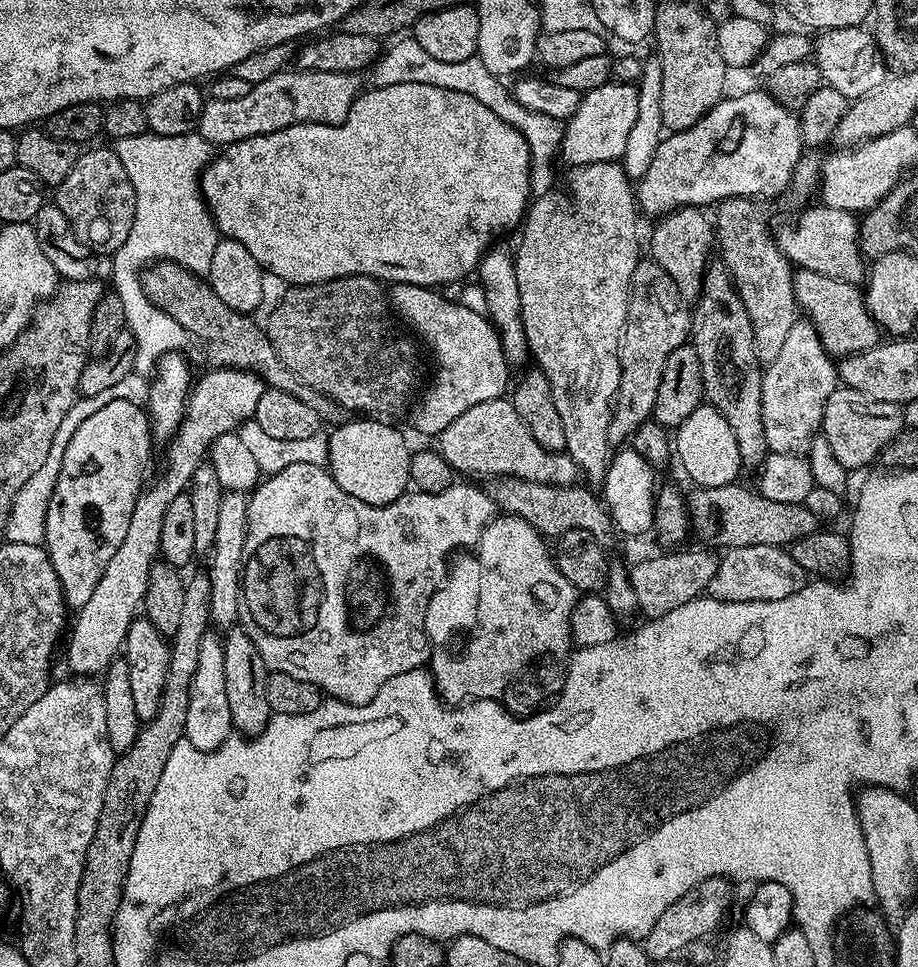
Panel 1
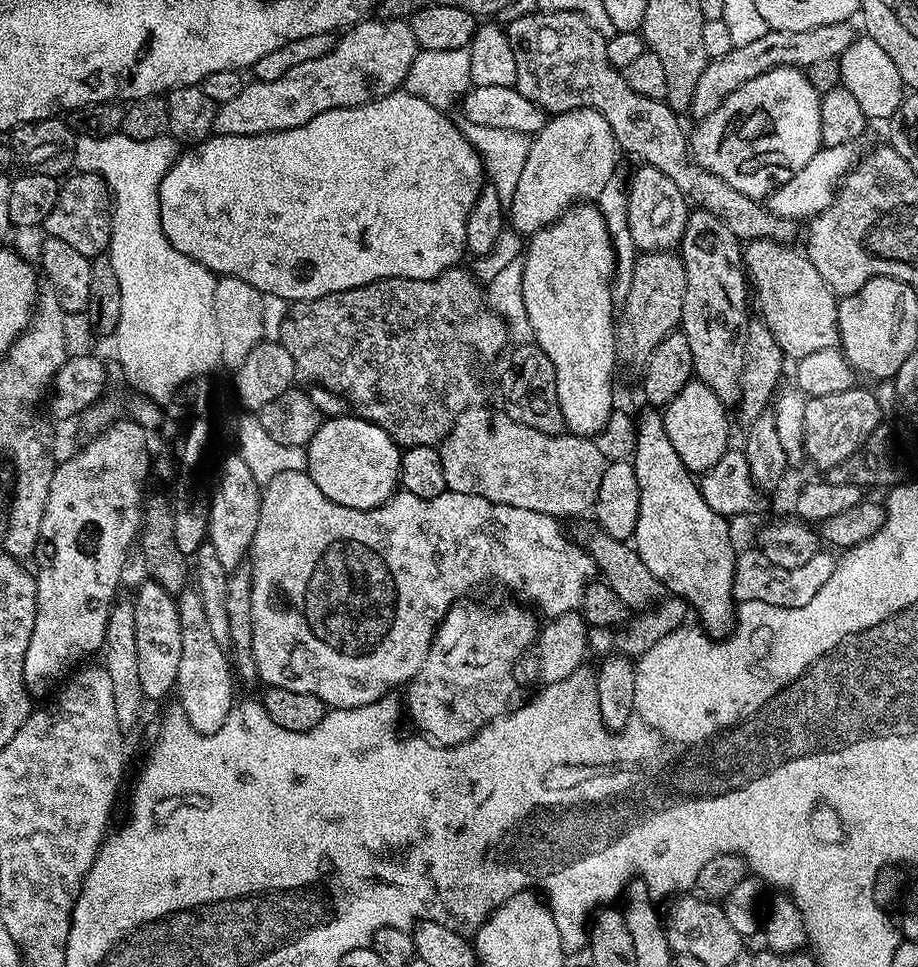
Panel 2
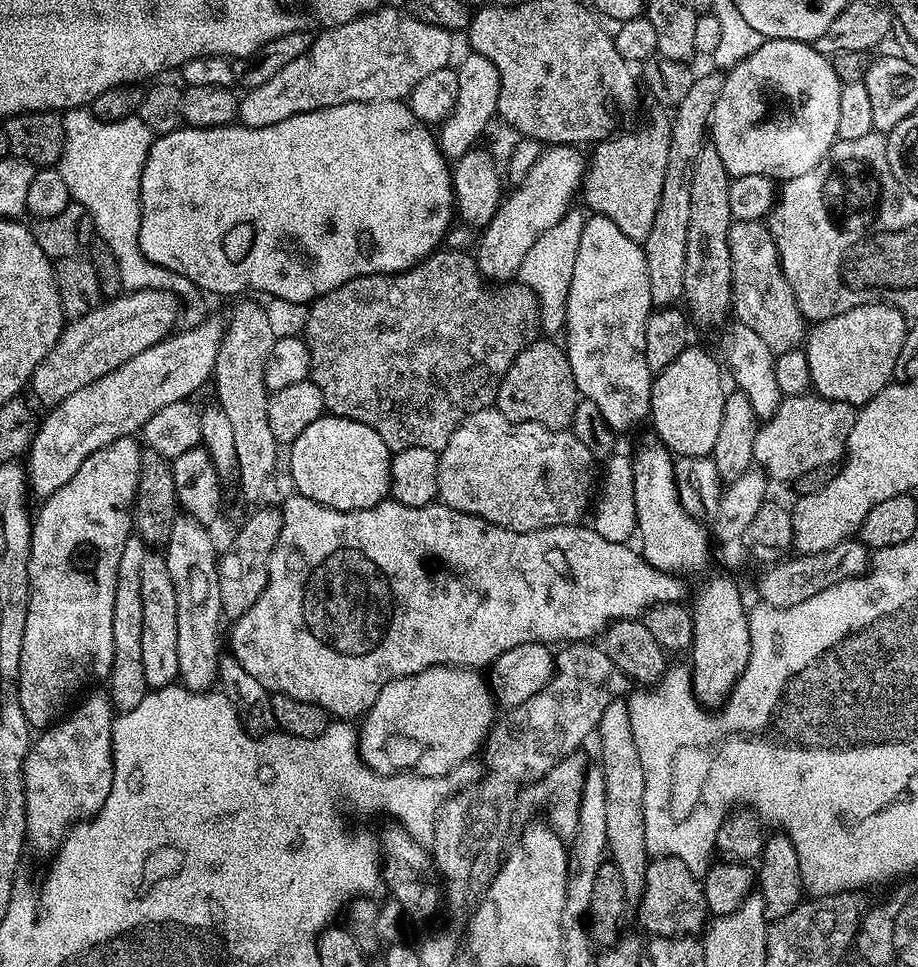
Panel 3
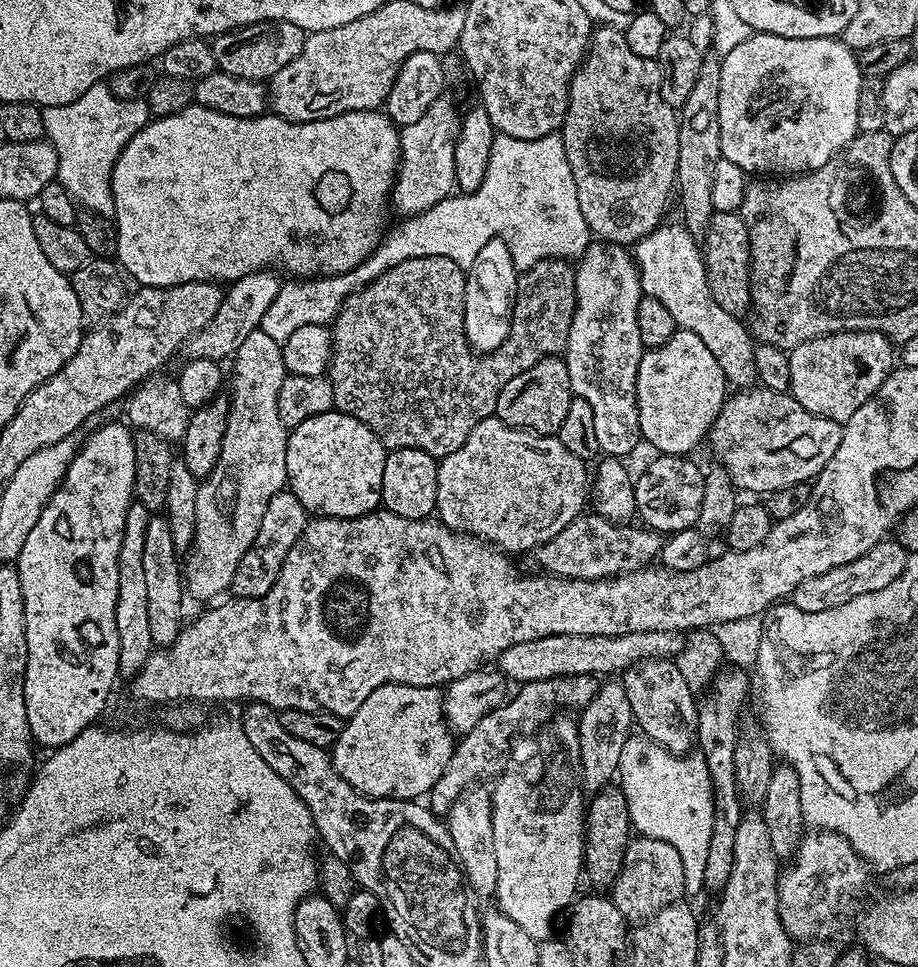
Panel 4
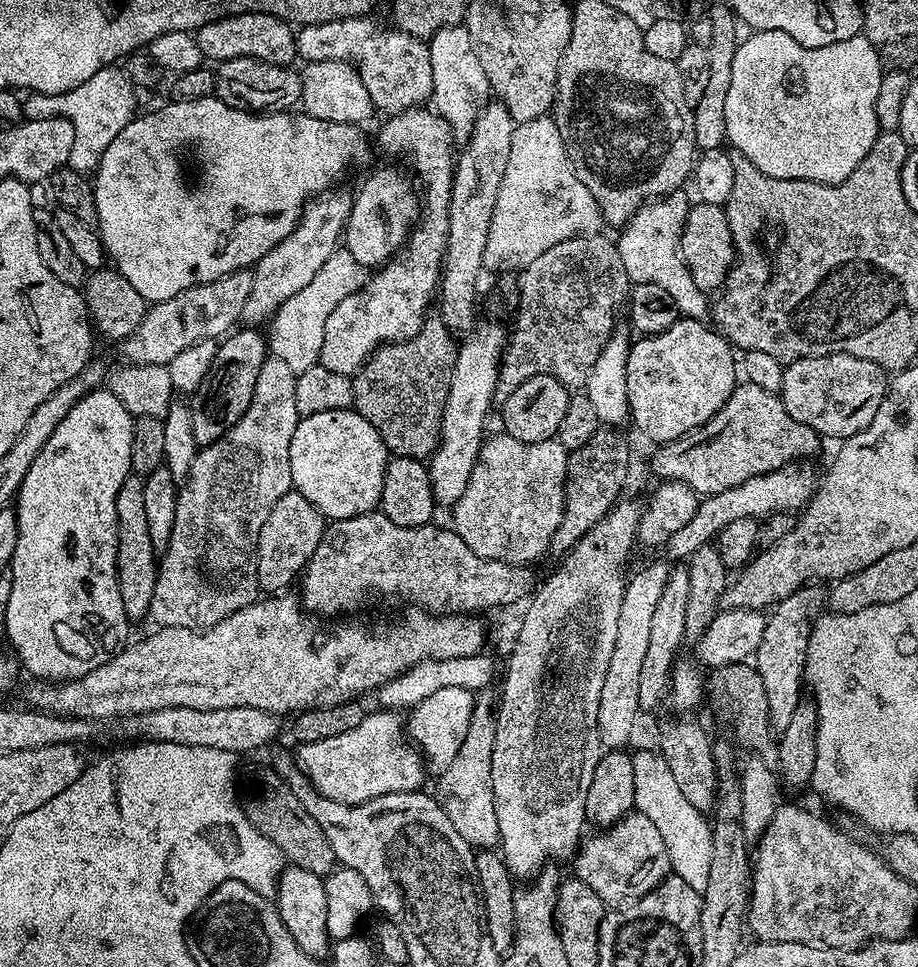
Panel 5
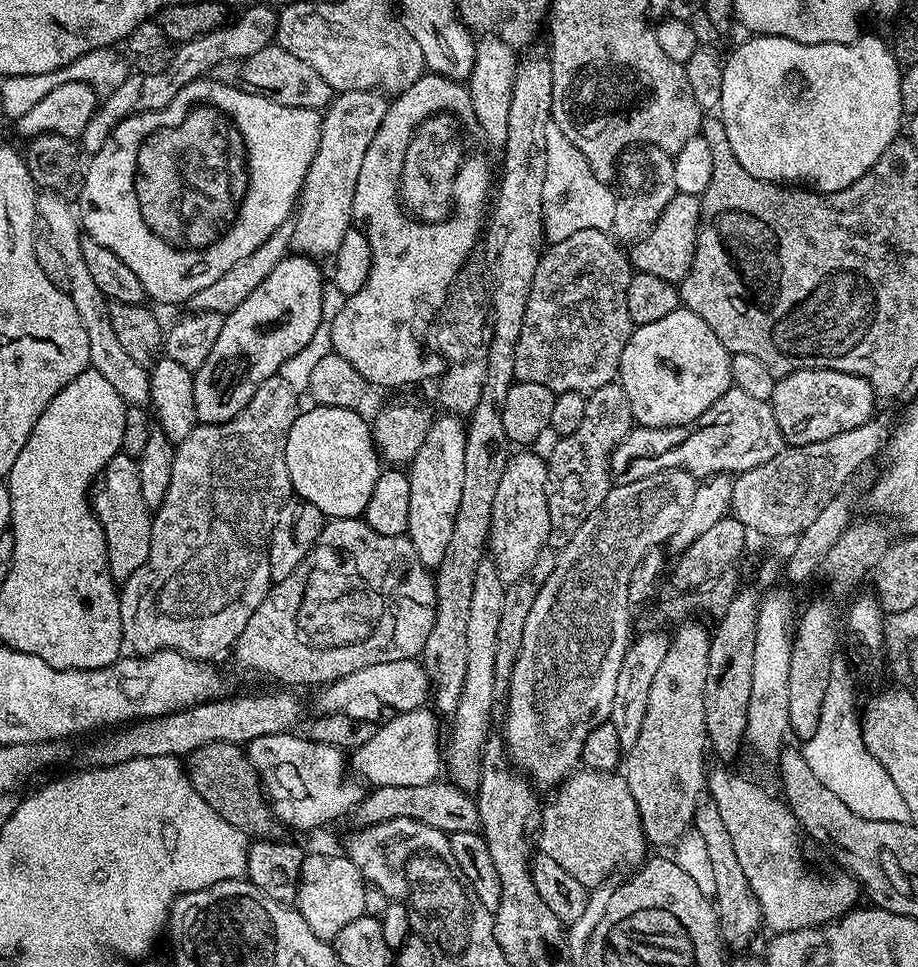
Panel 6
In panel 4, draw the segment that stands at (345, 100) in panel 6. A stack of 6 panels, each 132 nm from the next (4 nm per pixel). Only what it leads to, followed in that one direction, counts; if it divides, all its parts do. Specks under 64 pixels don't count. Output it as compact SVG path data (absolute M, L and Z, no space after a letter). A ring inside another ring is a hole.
M272 270L251 272L246 274L246 278L231 281L227 285L222 306L218 306L218 314L214 314L214 318L210 318L210 322L205 328L198 330L198 334L194 334L184 343L183 355L189 360L206 358L217 362L224 362L235 356L238 346L242 346L244 339L251 332L259 329L262 314L266 314L270 302L274 302L274 298L278 298L281 283L281 277Z

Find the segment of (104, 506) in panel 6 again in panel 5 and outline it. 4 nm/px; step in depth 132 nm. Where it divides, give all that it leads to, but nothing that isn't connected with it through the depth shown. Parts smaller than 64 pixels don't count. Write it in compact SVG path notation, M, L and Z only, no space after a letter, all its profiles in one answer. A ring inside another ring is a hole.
M129 474L126 482L122 482L122 490L118 490L116 521L118 522L118 554L116 555L118 594L122 594L122 606L126 610L129 621L136 622L148 616L150 598L154 598L158 553L150 542L150 529L146 523L144 481L135 474Z

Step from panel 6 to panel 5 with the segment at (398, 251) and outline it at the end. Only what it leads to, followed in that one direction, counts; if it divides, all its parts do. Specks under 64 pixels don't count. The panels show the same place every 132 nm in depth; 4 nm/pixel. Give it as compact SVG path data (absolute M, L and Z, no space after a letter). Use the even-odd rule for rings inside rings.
M428 106L398 112L385 120L388 121L380 128L380 144L386 151L401 156L416 175L415 183L422 193L422 219L412 228L410 239L398 258L387 261L363 288L338 302L334 314L326 318L326 334L322 334L318 363L343 376L355 376L380 345L394 344L416 335L426 319L424 307L431 296L433 299L440 283L448 241L448 207L454 167L450 126Z

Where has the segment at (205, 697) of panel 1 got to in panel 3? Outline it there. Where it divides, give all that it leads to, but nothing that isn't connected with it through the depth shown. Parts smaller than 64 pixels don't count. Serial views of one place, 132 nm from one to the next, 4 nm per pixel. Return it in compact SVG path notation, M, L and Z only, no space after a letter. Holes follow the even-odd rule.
M187 514L177 515L174 527L170 530L170 538L163 545L162 555L166 562L166 570L170 570L170 578L174 585L174 594L178 605L178 677L179 683L192 692L209 691L217 683L216 671L222 655L220 649L220 620L224 616L222 598L218 587L218 547L212 541L207 527Z

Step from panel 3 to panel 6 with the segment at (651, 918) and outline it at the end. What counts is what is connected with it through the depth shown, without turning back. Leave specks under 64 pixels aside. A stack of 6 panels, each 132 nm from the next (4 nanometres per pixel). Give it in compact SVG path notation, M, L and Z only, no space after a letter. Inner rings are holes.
M577 770L559 785L556 794L552 804L545 803L541 811L538 848L550 854L562 870L574 874L591 890L611 881L616 871L627 873L644 863L650 845L642 830L634 794L630 794L623 775Z

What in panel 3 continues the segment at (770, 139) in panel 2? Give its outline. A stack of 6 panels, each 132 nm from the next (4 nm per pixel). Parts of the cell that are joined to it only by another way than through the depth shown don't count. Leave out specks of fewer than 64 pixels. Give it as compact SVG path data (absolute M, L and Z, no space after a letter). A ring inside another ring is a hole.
M767 40L760 47L759 52L750 54L750 58L738 62L738 66L727 69L724 76L724 85L718 94L716 105L712 111L710 144L711 147L718 148L718 158L722 158L722 162L728 166L729 177L762 174L783 182L792 180L798 174L806 174L806 170L814 170L814 166L818 166L818 162L822 162L822 158L838 139L838 98L840 97L840 86L841 82L838 74L834 74L831 59L823 56L816 47L803 40Z

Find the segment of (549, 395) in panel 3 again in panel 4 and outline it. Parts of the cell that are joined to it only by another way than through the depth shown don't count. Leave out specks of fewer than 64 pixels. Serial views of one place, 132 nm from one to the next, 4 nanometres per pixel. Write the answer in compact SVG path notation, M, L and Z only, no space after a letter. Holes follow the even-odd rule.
M543 356L530 370L522 370L498 394L496 416L506 426L520 428L524 432L536 432L539 436L551 436L559 433L562 421L566 419L566 410L570 410L573 398L570 386L570 374L566 362L560 356Z

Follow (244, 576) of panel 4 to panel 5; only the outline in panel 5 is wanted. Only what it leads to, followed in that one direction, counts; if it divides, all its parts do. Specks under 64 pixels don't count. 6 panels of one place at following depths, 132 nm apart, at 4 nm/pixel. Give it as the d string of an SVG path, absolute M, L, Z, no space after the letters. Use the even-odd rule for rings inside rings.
M290 491L278 498L274 510L270 510L270 518L262 522L262 530L256 543L256 582L265 593L276 594L292 579L299 577L308 564L308 559L318 550L318 542L326 527L325 517L321 516L301 492Z

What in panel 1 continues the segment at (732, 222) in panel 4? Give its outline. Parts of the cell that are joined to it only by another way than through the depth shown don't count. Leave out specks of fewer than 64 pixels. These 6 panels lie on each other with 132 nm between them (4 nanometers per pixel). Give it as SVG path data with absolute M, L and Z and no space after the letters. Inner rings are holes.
M803 270L793 275L792 281L799 311L814 326L822 346L833 357L853 356L881 343L882 330L874 322L864 292L857 285Z

